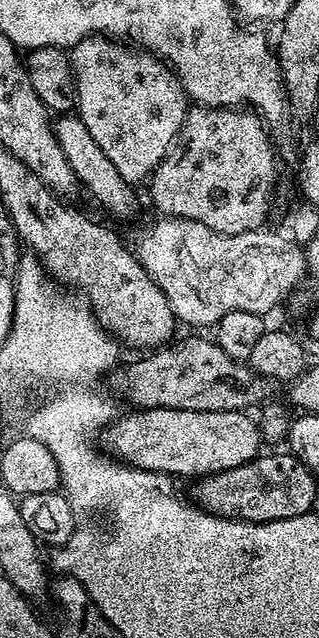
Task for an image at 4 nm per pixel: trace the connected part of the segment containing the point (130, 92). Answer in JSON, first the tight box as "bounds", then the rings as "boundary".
{"bounds":[81,34,187,185],"boundary":[[[104,34],[85,39],[85,115],[81,120],[126,182],[137,185],[140,179],[148,180],[170,154],[173,138],[180,136],[185,122],[187,96],[164,59],[148,49],[132,51],[121,43]]]}

